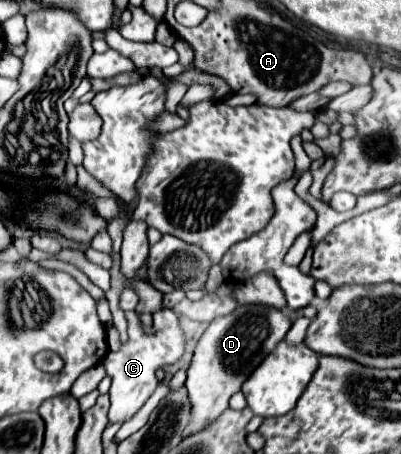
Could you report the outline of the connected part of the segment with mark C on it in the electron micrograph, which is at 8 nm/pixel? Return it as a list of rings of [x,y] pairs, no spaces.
[[[161,309],[153,313],[155,333],[145,333],[137,325],[137,313],[127,313],[129,321],[129,339],[121,345],[117,353],[109,353],[103,361],[107,375],[113,379],[109,395],[111,395],[111,409],[109,409],[109,421],[127,421],[131,415],[137,413],[137,409],[151,397],[155,391],[155,371],[161,367],[169,367],[177,363],[185,353],[185,333],[181,327],[179,317],[171,309]]]

